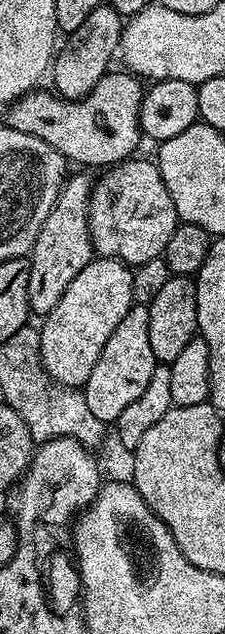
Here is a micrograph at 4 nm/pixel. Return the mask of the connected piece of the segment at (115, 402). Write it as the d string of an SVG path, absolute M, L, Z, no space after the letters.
M132 303L130 310L117 322L113 334L109 334L109 342L101 350L101 358L93 366L93 374L89 374L87 383L82 385L85 402L89 402L89 410L102 422L110 425L149 386L149 378L153 378L153 370L157 361L153 354L153 346L149 346L149 310L145 304Z

